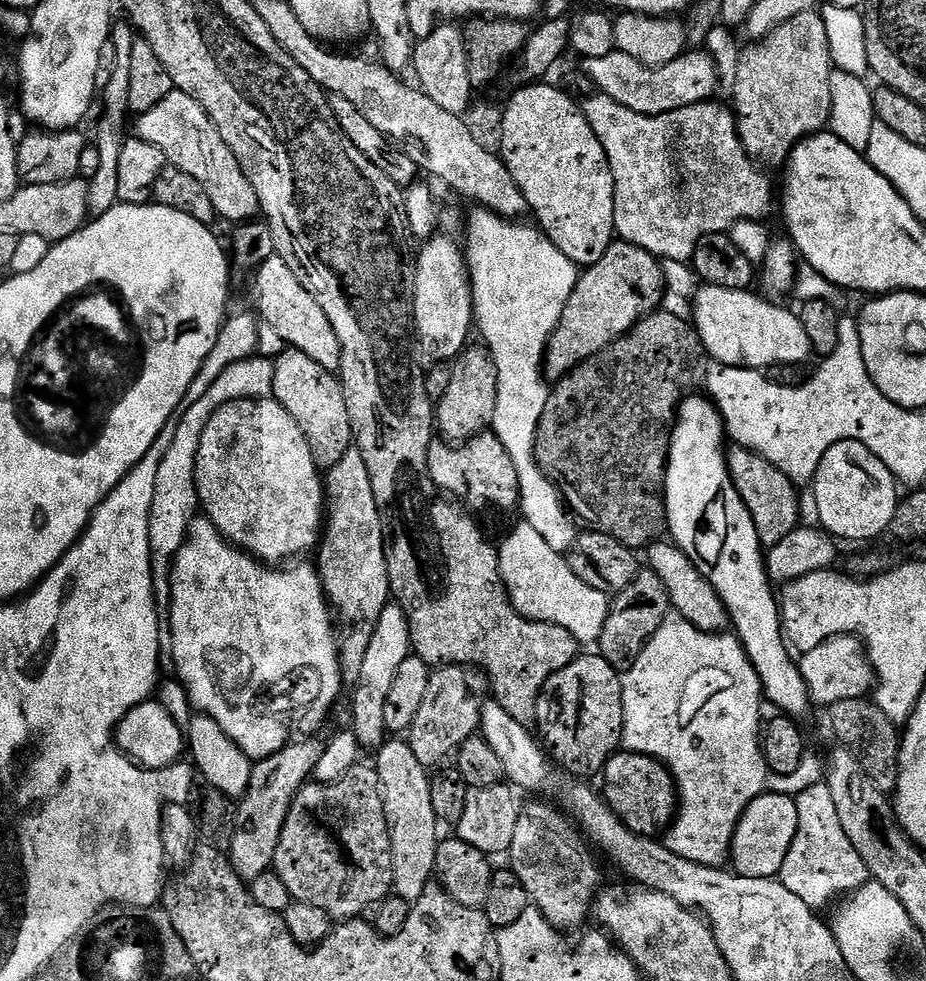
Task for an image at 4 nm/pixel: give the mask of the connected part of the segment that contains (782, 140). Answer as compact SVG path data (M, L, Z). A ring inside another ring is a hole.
M819 11L803 12L778 25L759 42L752 42L741 51L736 74L731 81L730 107L736 113L736 129L742 146L753 160L769 169L787 165L793 148L807 136L823 132L830 124L830 78L834 71L828 48L826 26Z

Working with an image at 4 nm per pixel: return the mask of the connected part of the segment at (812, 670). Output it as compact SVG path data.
M855 634L831 637L829 640L822 642L820 646L816 646L809 652L803 653L799 657L798 663L813 705L824 704L823 706L831 706L834 702L849 700L850 698L867 697L873 691L874 669L868 660L868 653L864 647L863 640Z

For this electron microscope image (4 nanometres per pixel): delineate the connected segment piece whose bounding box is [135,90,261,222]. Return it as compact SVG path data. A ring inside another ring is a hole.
M173 90L166 98L162 98L162 102L158 102L158 106L154 106L154 110L139 113L137 120L140 121L136 124L135 135L139 139L158 146L158 150L166 154L171 167L180 168L186 174L194 174L194 178L206 186L206 194L210 194L210 202L214 202L217 217L247 222L261 215L254 186L241 174L234 154L226 142L222 142L193 96ZM227 176L237 176L236 184L240 187L237 192L228 192Z

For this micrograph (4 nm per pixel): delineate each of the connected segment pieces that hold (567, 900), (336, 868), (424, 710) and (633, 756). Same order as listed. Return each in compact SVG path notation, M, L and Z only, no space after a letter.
M528 803L521 807L510 849L510 868L522 886L526 886L529 901L557 930L580 928L590 920L596 893L602 884L600 868L588 849L585 833L559 807L556 808Z
M355 764L345 776L329 784L305 784L292 799L290 814L282 826L282 836L278 838L274 871L286 882L293 901L318 906L336 922L359 917L368 907L379 905L394 888L392 834L380 790L380 775L375 767L368 765L367 768L366 764Z
M445 664L433 671L430 686L426 686L426 699L422 701L418 715L414 717L414 722L408 727L406 733L410 750L414 750L414 755L418 758L418 762L422 762L424 768L435 769L435 764L440 764L448 755L449 759L453 754L459 752L462 742L466 742L471 736L479 733L482 710L489 696L488 676L479 668L472 668L469 664Z
M620 750L606 762L602 779L604 779L604 788L602 787L604 799L624 819L626 827L634 832L656 834L660 827L663 829L673 819L677 811L676 779L673 778L672 771L664 765L663 760L644 756L640 752Z

